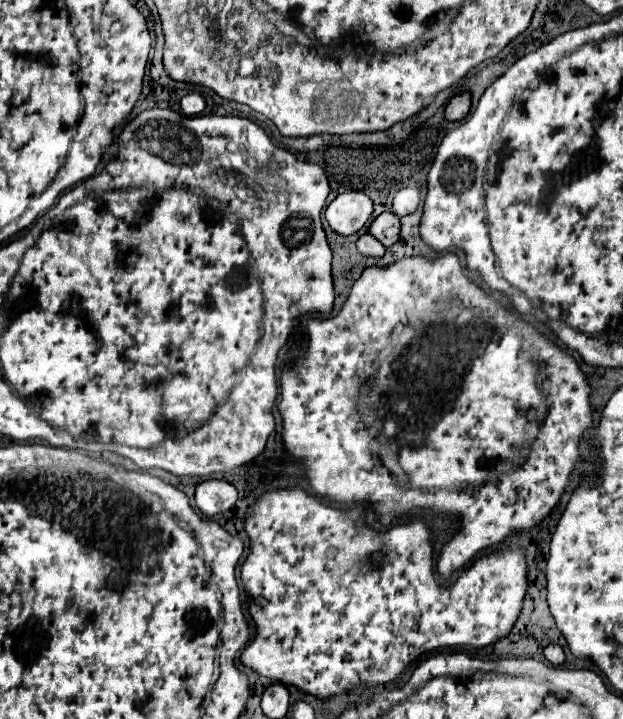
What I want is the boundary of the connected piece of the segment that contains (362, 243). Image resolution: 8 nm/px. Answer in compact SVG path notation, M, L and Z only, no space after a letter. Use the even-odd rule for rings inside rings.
M366 232L366 234L362 234L360 240L358 240L358 252L360 252L362 256L368 256L368 258L382 258L384 252L386 252L386 248L384 248L374 236L370 236L370 234Z

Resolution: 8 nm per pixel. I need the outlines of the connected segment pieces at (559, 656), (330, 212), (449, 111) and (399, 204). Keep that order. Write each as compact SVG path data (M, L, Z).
M558 644L546 646L546 648L544 648L544 656L546 656L546 660L550 660L554 666L560 666L560 664L564 662L564 650L562 650L562 646L558 646Z
M344 192L326 208L326 220L338 234L354 234L372 216L372 200L364 192Z
M460 92L456 94L450 104L446 106L446 120L450 122L456 122L456 120L462 120L470 110L470 92Z
M404 188L394 196L392 208L396 216L406 216L412 214L418 204L420 204L420 192L416 188Z

